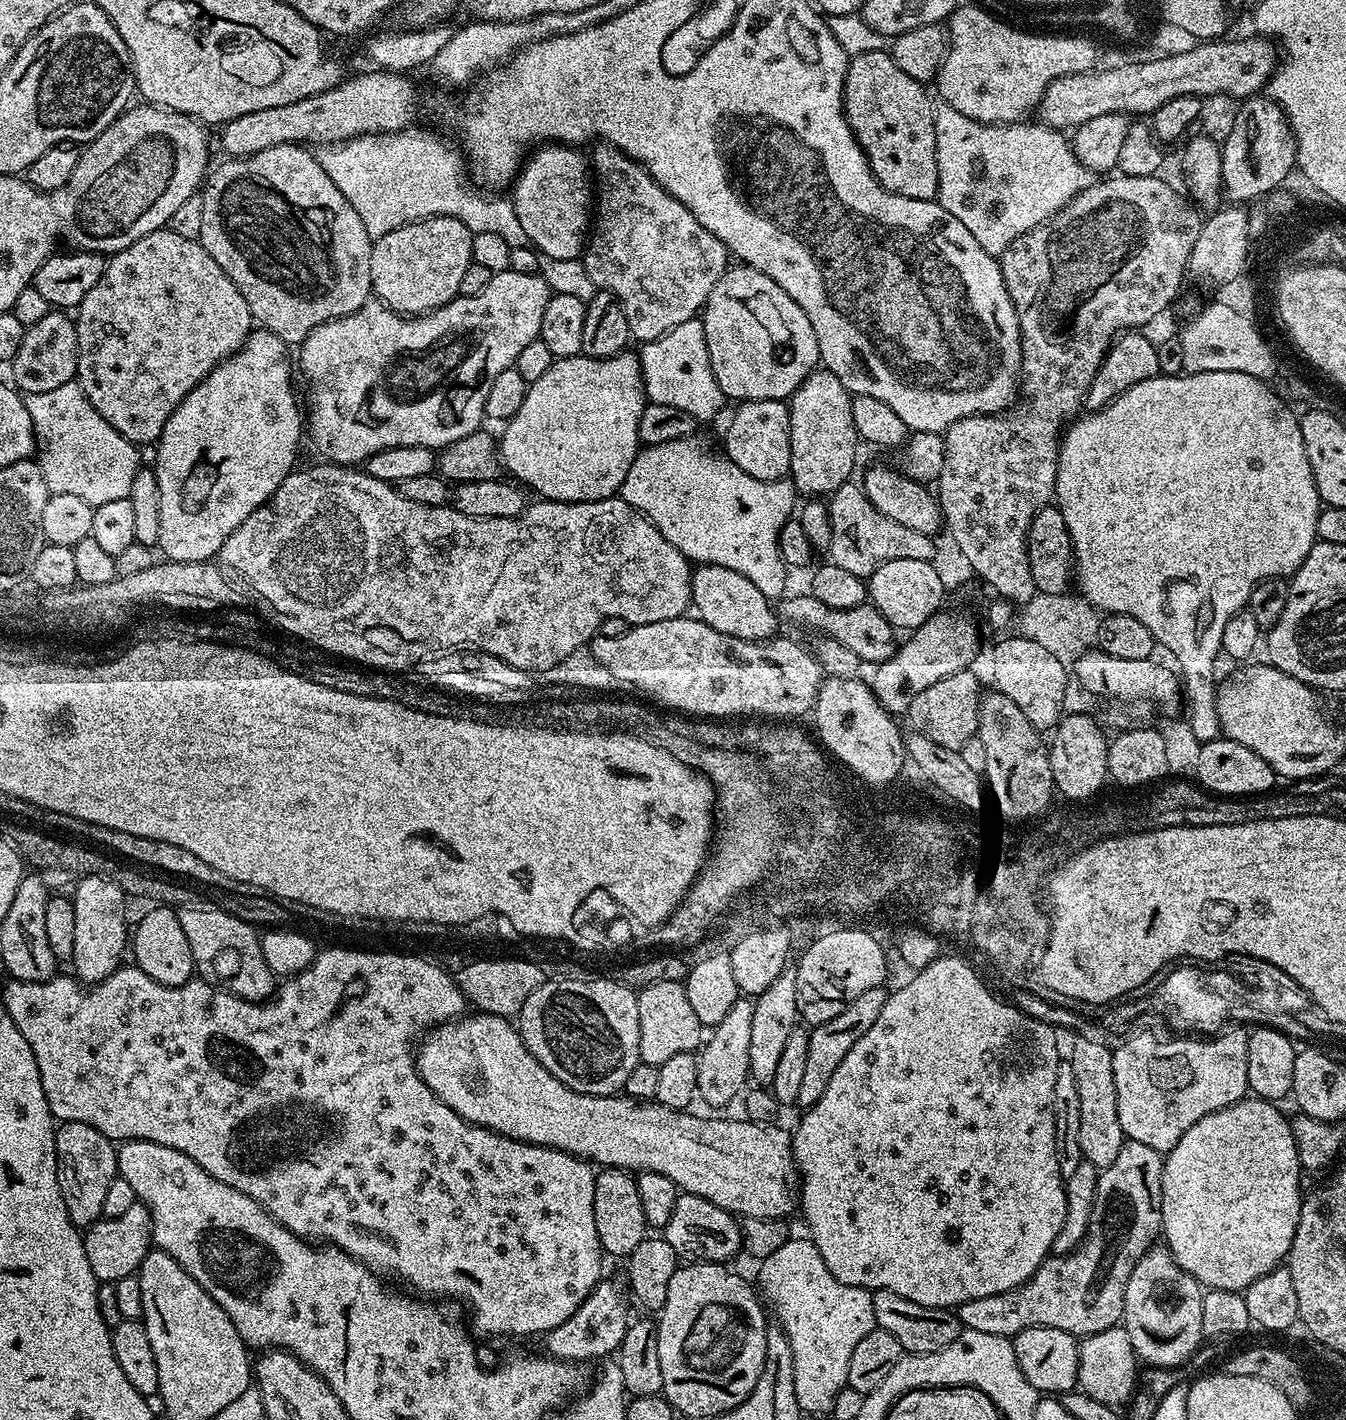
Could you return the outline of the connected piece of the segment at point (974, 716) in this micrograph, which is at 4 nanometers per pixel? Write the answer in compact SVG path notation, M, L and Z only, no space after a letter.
M965 670L958 674L950 674L950 678L941 678L927 690L922 690L914 702L910 702L906 719L912 723L915 731L922 733L930 742L938 742L938 746L958 750L972 736L976 735L978 726L978 710L982 687L975 671Z

